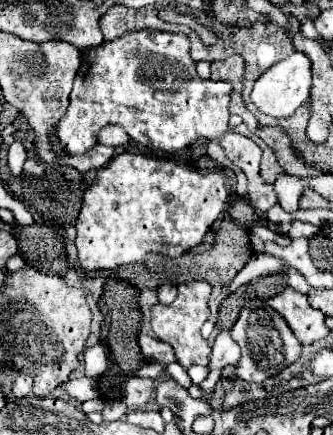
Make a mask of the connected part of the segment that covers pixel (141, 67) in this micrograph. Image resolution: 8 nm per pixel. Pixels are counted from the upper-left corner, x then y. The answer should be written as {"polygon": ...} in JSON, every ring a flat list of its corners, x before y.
{"polygon":[[135,31,127,33,115,41,107,41,99,47,83,51,81,69,75,77,75,85,71,91,71,105,67,109,67,115,61,119,57,129,57,139,61,147,69,153,85,153,97,143,97,131,105,125,121,125,129,137,133,137,137,143,157,149,157,151,179,151,191,145,195,139,205,137,209,141,217,139,223,147,225,155,241,169,245,171,249,179,247,199,255,211,265,213,273,205,277,205,277,195,273,185,267,185,259,175,259,161,261,161,261,149,247,137,235,133,229,129,229,99,231,99,233,85,229,81,207,81,201,79,195,71,195,61,189,55,189,39,181,33,163,33,163,31]]}

